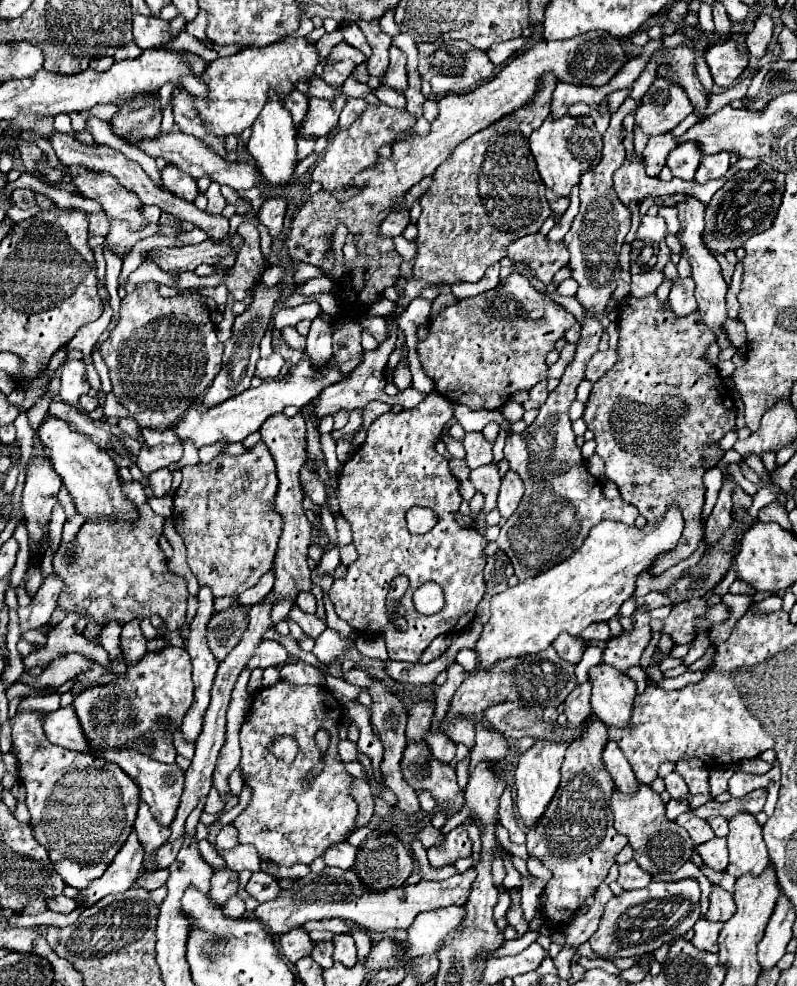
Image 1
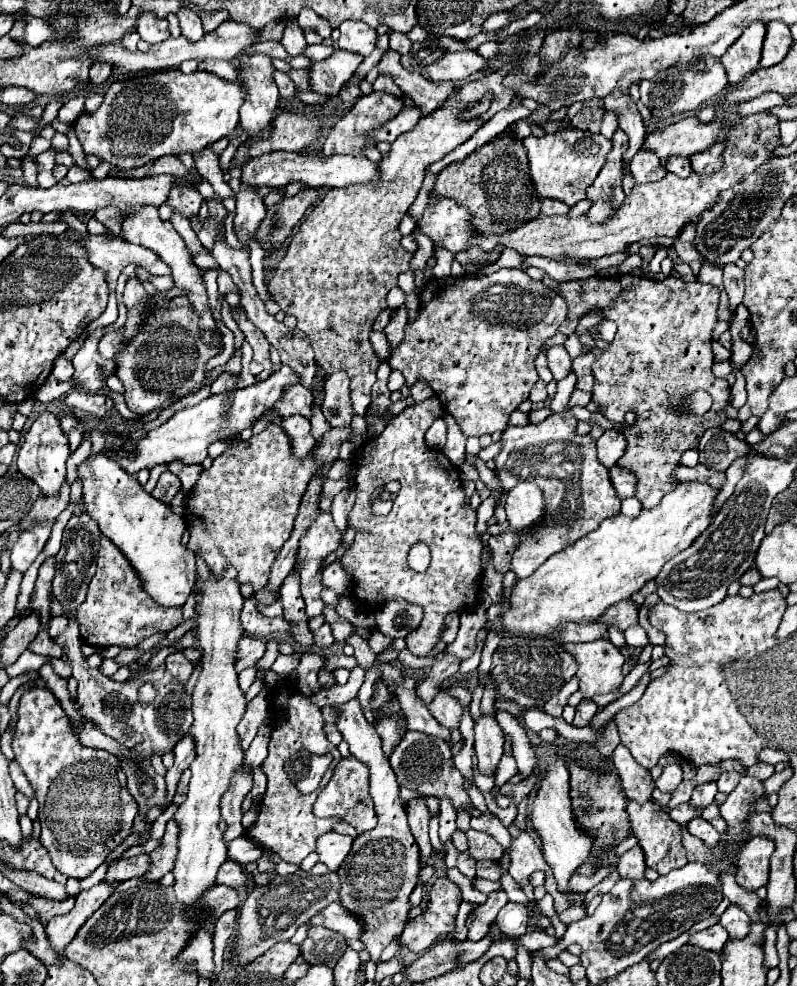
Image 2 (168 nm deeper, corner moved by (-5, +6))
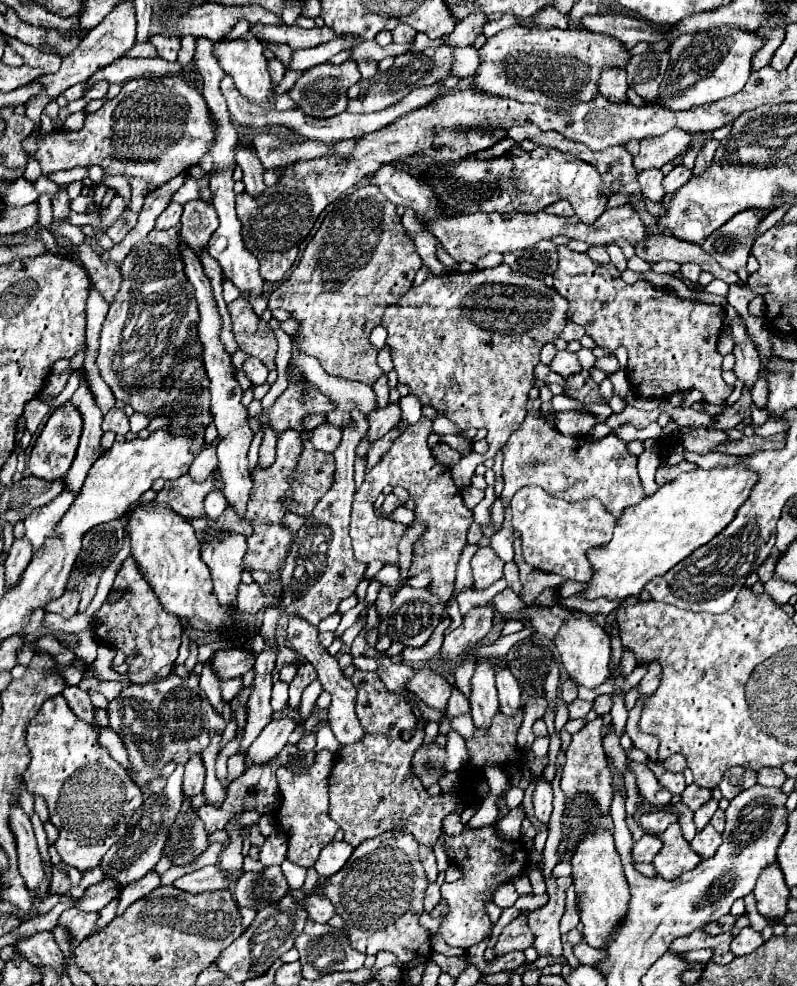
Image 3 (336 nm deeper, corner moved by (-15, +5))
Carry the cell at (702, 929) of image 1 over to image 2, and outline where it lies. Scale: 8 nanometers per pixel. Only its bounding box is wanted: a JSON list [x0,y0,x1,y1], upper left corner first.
[688,924,728,952]

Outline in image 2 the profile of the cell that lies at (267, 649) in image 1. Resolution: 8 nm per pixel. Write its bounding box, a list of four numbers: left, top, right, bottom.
[238,636,266,672]

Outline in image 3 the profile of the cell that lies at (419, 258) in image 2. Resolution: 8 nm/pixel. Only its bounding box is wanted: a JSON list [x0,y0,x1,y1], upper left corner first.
[382,263,568,488]

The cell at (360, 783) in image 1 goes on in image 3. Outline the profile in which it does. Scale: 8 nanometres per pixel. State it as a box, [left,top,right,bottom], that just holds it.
[328,671,464,847]

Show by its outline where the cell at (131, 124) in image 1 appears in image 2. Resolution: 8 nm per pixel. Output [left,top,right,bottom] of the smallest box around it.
[74,70,246,168]

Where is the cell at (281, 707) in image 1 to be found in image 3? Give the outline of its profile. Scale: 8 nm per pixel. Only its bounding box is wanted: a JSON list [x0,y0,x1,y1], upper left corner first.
[276,751,338,867]

